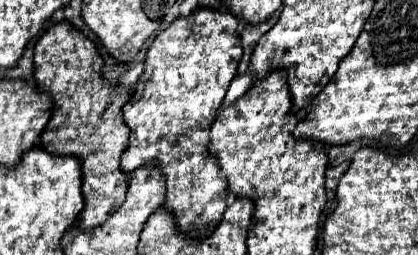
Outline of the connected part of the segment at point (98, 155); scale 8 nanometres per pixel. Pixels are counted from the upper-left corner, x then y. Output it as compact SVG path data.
M68 22L50 26L34 46L36 86L46 94L50 92L56 106L40 136L40 146L50 154L72 154L82 164L84 208L76 222L80 230L92 230L122 206L128 186L128 176L122 176L118 170L118 158L130 134L120 114L122 106L130 100L130 92L102 80L100 68L102 58L94 42Z

